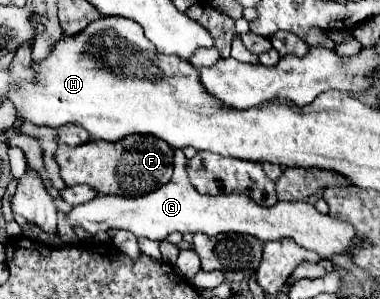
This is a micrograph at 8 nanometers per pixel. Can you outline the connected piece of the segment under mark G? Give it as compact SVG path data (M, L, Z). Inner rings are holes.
M176 149L174 151L174 175L172 179L162 185L160 189L142 195L142 197L120 197L120 195L96 195L94 199L74 205L70 213L66 213L66 221L72 227L80 227L90 235L110 229L126 229L136 237L146 237L154 241L166 239L170 233L180 231L184 233L204 233L204 235L218 235L218 233L246 233L254 235L260 241L280 241L280 239L294 239L300 247L316 251L320 257L330 259L336 253L346 253L352 243L356 243L354 227L330 217L322 215L314 205L304 201L286 203L280 201L272 207L260 207L246 195L200 195L188 179L186 173L186 155Z

